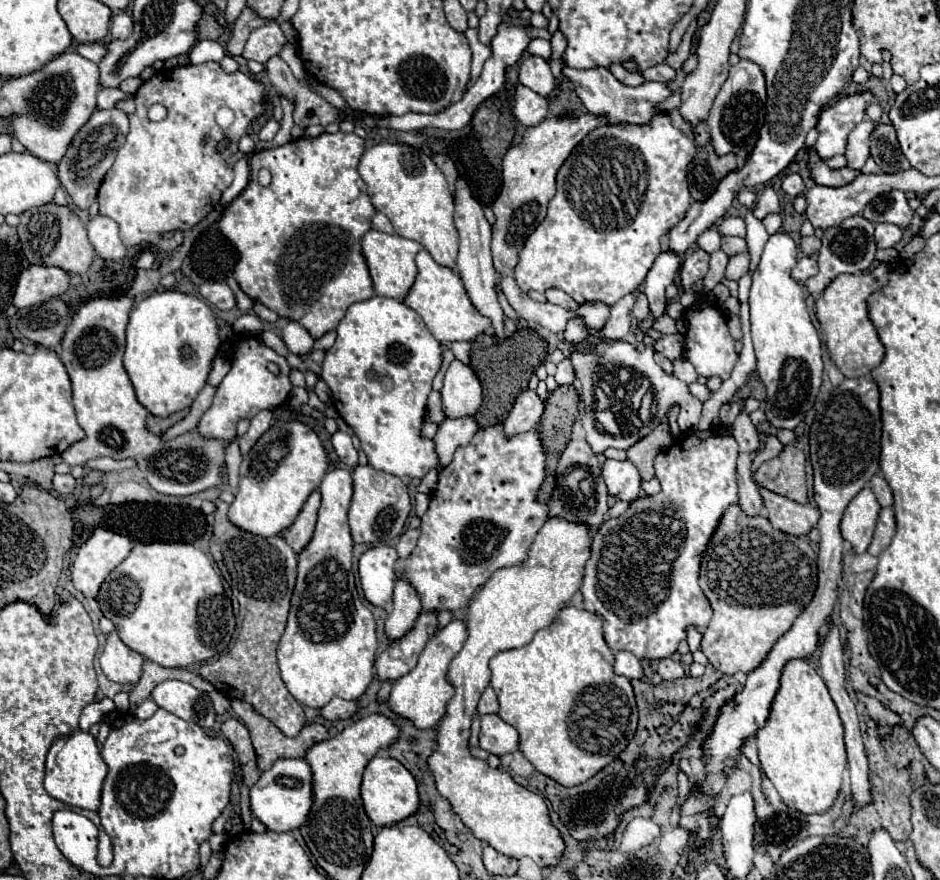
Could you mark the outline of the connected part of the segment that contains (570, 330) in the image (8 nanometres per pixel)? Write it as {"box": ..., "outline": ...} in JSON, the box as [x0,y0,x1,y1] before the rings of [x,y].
{"box":[564,320,588,344],"outline":[[[572,320],[572,324],[568,324],[568,328],[564,332],[564,338],[570,344],[580,344],[588,338],[588,328],[584,328],[584,324],[580,324],[580,320]]]}

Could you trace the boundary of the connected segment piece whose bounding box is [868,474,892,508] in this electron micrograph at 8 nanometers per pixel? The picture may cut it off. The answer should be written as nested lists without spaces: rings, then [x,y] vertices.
[[[880,474],[872,476],[872,480],[868,482],[868,486],[874,490],[880,506],[884,506],[884,508],[886,508],[886,506],[892,506],[892,490],[890,490],[888,482],[886,482]]]

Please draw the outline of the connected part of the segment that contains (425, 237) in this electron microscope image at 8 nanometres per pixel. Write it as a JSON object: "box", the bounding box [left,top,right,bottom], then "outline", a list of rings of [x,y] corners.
{"box":[358,142,458,268],"outline":[[[380,142],[372,148],[366,148],[360,158],[358,172],[368,186],[372,204],[378,212],[390,218],[396,234],[420,242],[438,264],[454,268],[458,252],[458,230],[454,226],[452,194],[456,194],[458,172],[446,154],[434,154],[434,162],[418,148]]]}

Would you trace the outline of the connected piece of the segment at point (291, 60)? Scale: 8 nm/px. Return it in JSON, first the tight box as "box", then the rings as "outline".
{"box":[280,44,306,82],"outline":[[[286,44],[284,50],[280,52],[280,58],[282,58],[290,68],[292,68],[294,76],[296,76],[300,82],[304,82],[304,76],[306,76],[306,74],[304,74],[304,66],[302,66],[302,60],[300,60],[296,48],[290,46],[290,44]]]}

